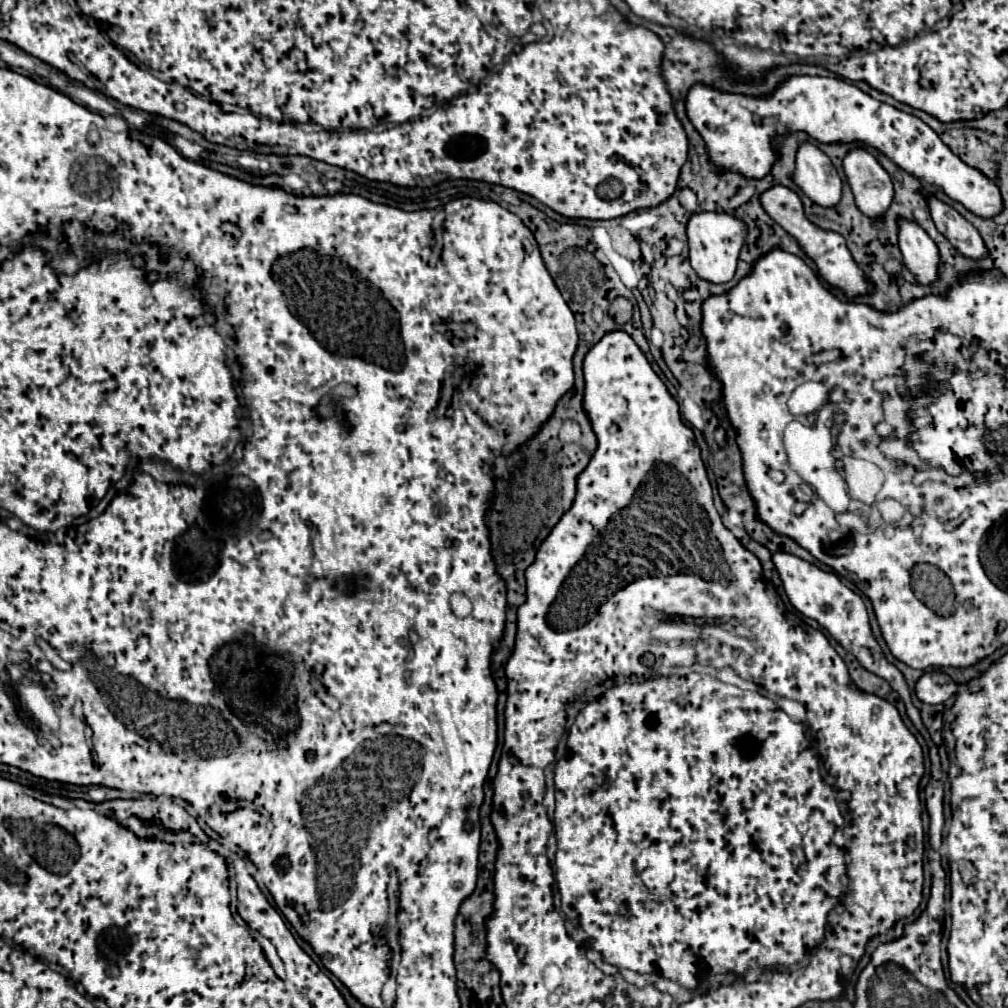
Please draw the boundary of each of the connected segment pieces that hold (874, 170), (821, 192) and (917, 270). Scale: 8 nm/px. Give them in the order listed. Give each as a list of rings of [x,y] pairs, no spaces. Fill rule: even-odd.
[[[854,149],[844,157],[844,171],[854,193],[856,207],[870,219],[880,221],[894,197],[890,175],[864,149]]]
[[[804,143],[796,155],[794,183],[820,207],[834,207],[842,197],[842,181],[826,153]]]
[[[902,223],[898,241],[904,255],[904,265],[914,275],[914,279],[920,285],[934,283],[938,279],[940,251],[928,233],[918,223]]]

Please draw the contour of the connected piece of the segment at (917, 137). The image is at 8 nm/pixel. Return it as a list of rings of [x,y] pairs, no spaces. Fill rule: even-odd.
[[[790,77],[766,99],[726,95],[698,83],[686,95],[686,115],[706,143],[710,163],[746,179],[764,179],[772,171],[778,159],[778,151],[772,147],[776,135],[804,131],[818,143],[866,143],[926,185],[940,187],[952,201],[962,203],[982,219],[992,219],[1004,209],[998,183],[954,155],[924,121],[872,99],[836,77]]]

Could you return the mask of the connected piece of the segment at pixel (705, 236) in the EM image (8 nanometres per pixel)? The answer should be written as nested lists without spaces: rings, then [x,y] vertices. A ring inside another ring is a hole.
[[[701,212],[688,221],[688,241],[690,241],[690,261],[694,271],[710,283],[728,283],[734,277],[740,247],[746,237],[746,225],[728,213]]]

